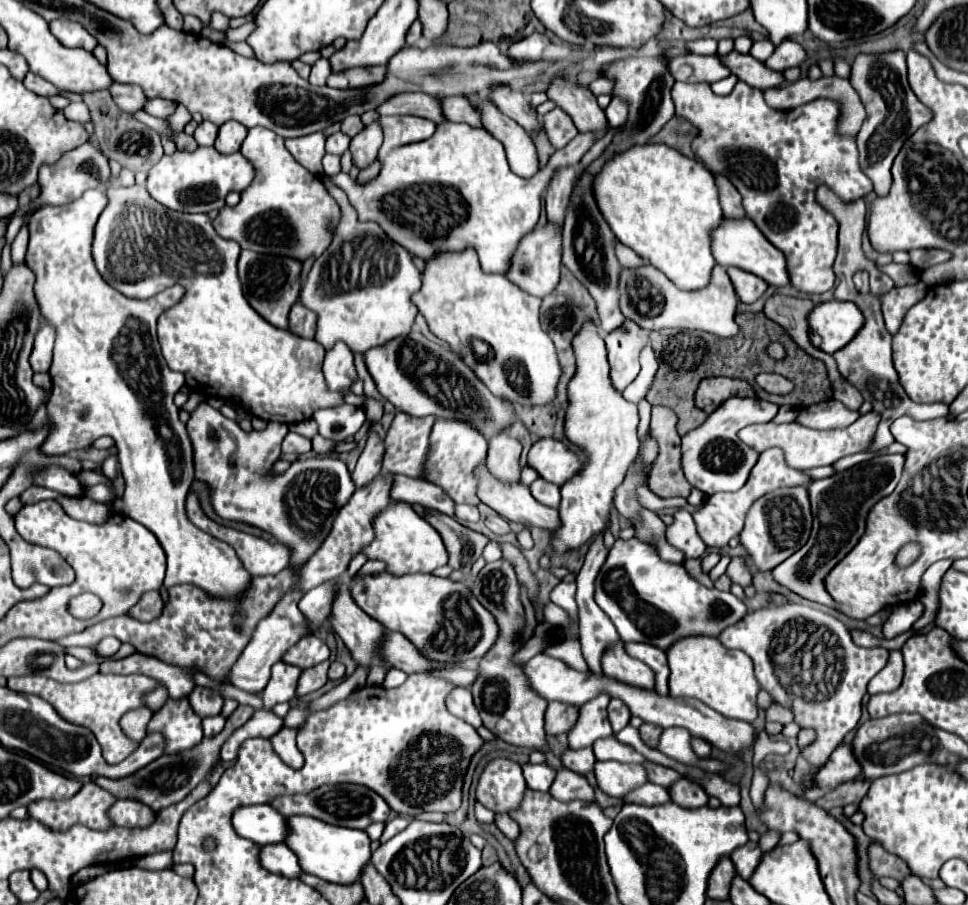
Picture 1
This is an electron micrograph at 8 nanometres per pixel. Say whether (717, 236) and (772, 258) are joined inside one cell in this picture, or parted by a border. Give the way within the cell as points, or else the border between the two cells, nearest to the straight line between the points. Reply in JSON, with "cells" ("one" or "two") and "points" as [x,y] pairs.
{"cells":"one","points":[[745,248]]}

